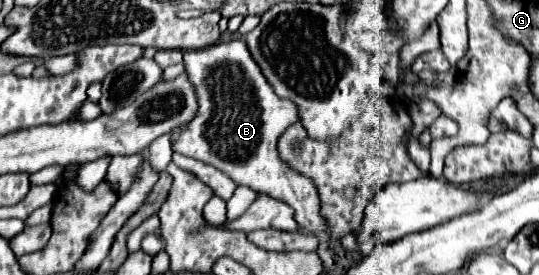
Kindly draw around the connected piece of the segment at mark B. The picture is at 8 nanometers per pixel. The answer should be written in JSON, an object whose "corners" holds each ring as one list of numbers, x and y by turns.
{"corners":[[236,39,198,51,186,51,184,67,198,93,198,113,178,137,174,151,214,165,238,185,248,185,254,191,288,203,296,211,302,233,322,233,324,237,328,223,320,215,320,197,314,181,296,173,278,153,280,135,300,119,298,107,274,93,258,63,250,57,246,41]]}

